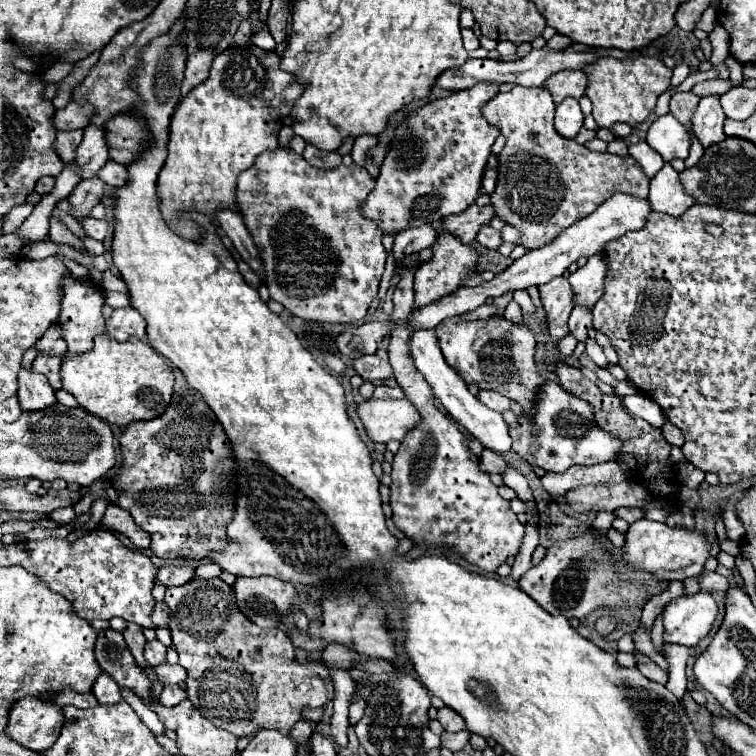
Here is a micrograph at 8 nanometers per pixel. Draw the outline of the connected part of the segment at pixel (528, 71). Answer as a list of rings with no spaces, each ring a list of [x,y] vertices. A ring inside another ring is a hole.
[[[573,44],[567,50],[555,52],[551,48],[543,48],[543,50],[533,50],[529,56],[515,60],[515,62],[495,62],[495,60],[467,60],[463,66],[455,68],[455,70],[447,70],[441,74],[441,78],[437,80],[437,86],[451,90],[451,92],[459,92],[459,90],[469,90],[471,86],[479,84],[479,82],[489,82],[489,84],[505,84],[505,82],[513,82],[525,88],[531,86],[541,86],[551,74],[559,72],[559,70],[579,70],[583,64],[591,64],[595,60],[595,50],[589,46],[579,46]]]

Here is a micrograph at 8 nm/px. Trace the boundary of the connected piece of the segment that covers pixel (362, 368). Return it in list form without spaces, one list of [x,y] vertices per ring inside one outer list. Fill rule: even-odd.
[[[376,354],[365,355],[353,360],[353,368],[355,372],[363,378],[363,380],[385,380],[391,374],[391,364],[387,360],[381,360]]]

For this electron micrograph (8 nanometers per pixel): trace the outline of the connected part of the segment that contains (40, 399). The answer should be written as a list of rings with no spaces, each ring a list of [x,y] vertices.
[[[21,368],[19,372],[19,404],[21,410],[33,412],[33,410],[45,410],[51,408],[55,400],[55,390],[49,386],[47,378],[41,374],[35,374],[33,370]]]

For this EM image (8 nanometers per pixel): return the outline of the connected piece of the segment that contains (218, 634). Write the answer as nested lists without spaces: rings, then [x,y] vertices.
[[[221,578],[191,580],[187,586],[173,586],[165,594],[171,608],[171,636],[173,648],[179,654],[179,664],[187,670],[185,692],[187,700],[215,726],[235,734],[237,738],[251,736],[257,730],[269,728],[289,734],[293,724],[301,720],[301,708],[321,708],[327,700],[327,688],[321,678],[313,678],[309,668],[295,658],[295,648],[287,634],[277,628],[259,628],[237,610],[233,588]]]

